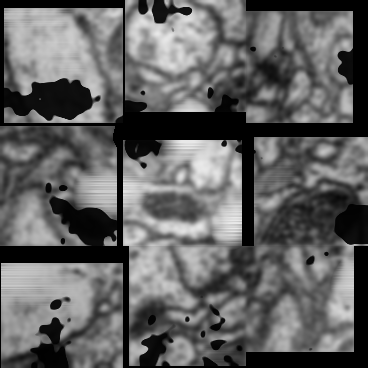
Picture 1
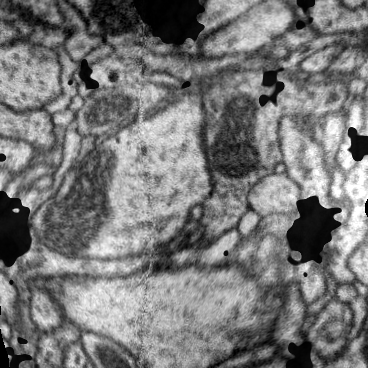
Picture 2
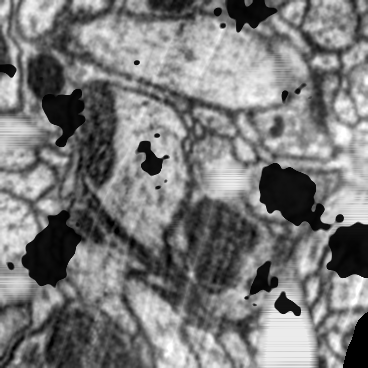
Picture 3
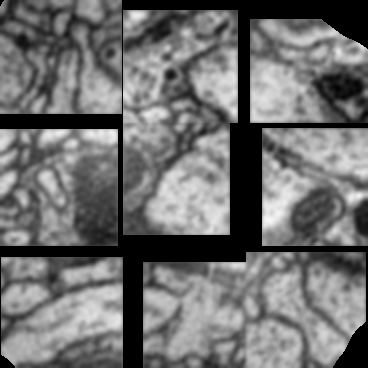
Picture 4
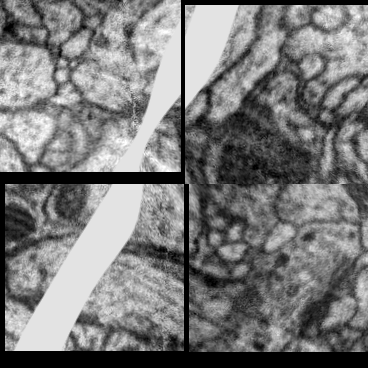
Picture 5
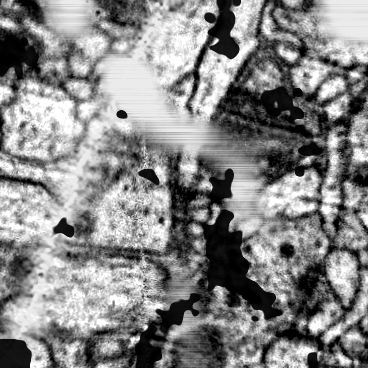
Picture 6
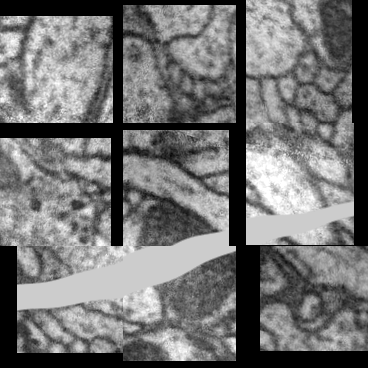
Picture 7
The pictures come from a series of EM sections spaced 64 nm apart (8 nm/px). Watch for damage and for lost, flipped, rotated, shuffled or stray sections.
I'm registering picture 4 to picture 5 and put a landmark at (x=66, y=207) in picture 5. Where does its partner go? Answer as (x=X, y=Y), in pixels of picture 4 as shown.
(x=320, y=202)

